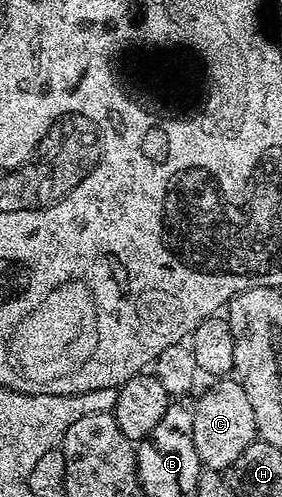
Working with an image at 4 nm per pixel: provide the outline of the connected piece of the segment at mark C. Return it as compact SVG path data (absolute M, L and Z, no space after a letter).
M222 377L214 383L198 399L198 404L193 404L194 420L192 421L192 437L196 441L196 453L199 464L203 468L219 473L225 472L227 467L248 449L248 445L255 442L258 434L256 425L256 413L252 413L252 401L248 401L248 393L244 393L242 384L234 377Z

